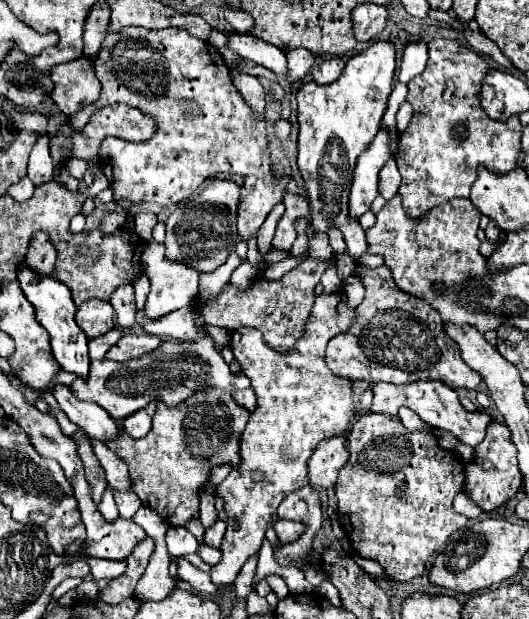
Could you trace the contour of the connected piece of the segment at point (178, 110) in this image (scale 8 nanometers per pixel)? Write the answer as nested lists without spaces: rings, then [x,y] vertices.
[[[170,27],[170,29],[158,29],[158,31],[148,29],[148,31],[146,31],[146,37],[140,35],[140,33],[142,33],[142,31],[132,33],[134,37],[126,37],[126,39],[128,39],[126,43],[130,45],[128,49],[100,49],[100,53],[98,53],[96,59],[94,59],[96,77],[98,77],[98,81],[102,83],[100,97],[98,97],[94,103],[86,105],[82,111],[78,111],[78,113],[74,113],[74,115],[70,117],[72,127],[76,127],[76,129],[78,129],[78,127],[84,127],[94,111],[98,111],[98,109],[102,109],[102,107],[106,107],[106,105],[114,105],[114,103],[126,103],[126,105],[130,105],[130,107],[136,107],[136,109],[140,109],[142,113],[146,113],[148,117],[152,117],[152,119],[156,121],[156,127],[158,127],[158,129],[156,129],[156,133],[154,133],[154,137],[152,137],[150,141],[134,143],[124,139],[118,139],[118,137],[106,137],[106,139],[102,141],[102,145],[100,145],[100,167],[102,167],[104,175],[106,175],[108,181],[110,181],[110,189],[112,189],[112,193],[114,193],[114,201],[128,199],[128,201],[154,201],[154,203],[158,203],[158,205],[176,205],[176,203],[180,203],[180,201],[184,201],[184,199],[190,199],[190,197],[194,195],[194,191],[196,191],[208,177],[212,177],[212,175],[216,175],[216,173],[236,173],[236,175],[242,175],[245,184],[242,185],[240,203],[238,206],[238,233],[240,233],[240,239],[242,239],[242,241],[248,241],[252,235],[258,233],[260,225],[262,225],[264,219],[268,217],[268,213],[270,213],[270,209],[274,207],[274,203],[278,203],[278,201],[282,199],[284,189],[286,189],[286,185],[288,185],[288,181],[290,181],[290,177],[276,179],[276,177],[272,175],[270,159],[268,159],[268,141],[266,141],[264,115],[254,115],[254,113],[250,113],[250,107],[244,103],[242,95],[240,95],[238,89],[232,85],[230,67],[222,61],[220,53],[218,53],[218,49],[216,49],[214,45],[210,45],[210,43],[198,39],[198,37],[192,37],[192,35],[186,33],[184,29],[174,29],[174,27]]]

